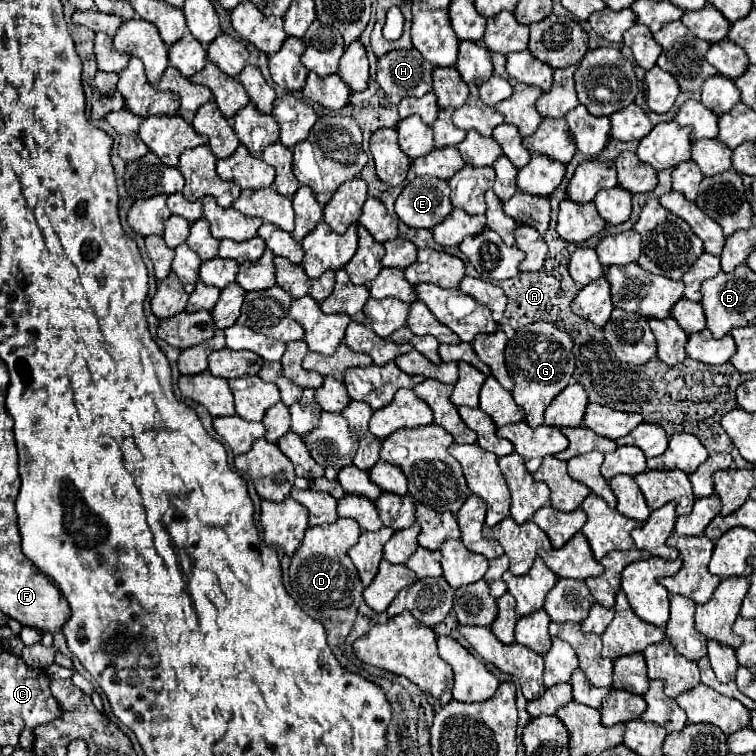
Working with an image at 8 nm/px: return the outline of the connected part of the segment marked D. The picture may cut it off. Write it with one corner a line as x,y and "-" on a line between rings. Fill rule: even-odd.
336,519
330,525
322,527
308,527
304,541
300,549
294,553
292,563
290,563
290,595
300,603
308,605
304,611
314,619
316,615
310,613
310,609
316,607
346,607
352,605
358,597
362,597
364,585
358,577
358,571
354,563
348,557
348,549
358,541
360,537
360,527
354,519

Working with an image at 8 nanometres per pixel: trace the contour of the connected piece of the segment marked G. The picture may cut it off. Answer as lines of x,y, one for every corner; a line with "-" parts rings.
536,321
516,329
516,335
506,345
506,351
504,351
506,367
514,381
512,397
516,405
524,409
526,423
534,429
542,425
544,409
568,385
572,377
572,371
574,371
572,347
574,347
572,337
564,329
546,321

